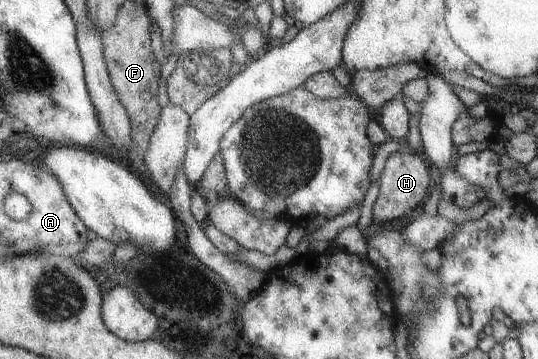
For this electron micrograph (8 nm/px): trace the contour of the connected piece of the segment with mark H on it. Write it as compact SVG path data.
M405 150L393 152L386 159L380 176L380 191L373 205L374 228L394 218L402 218L424 202L433 186L424 157L419 153L406 153Z

